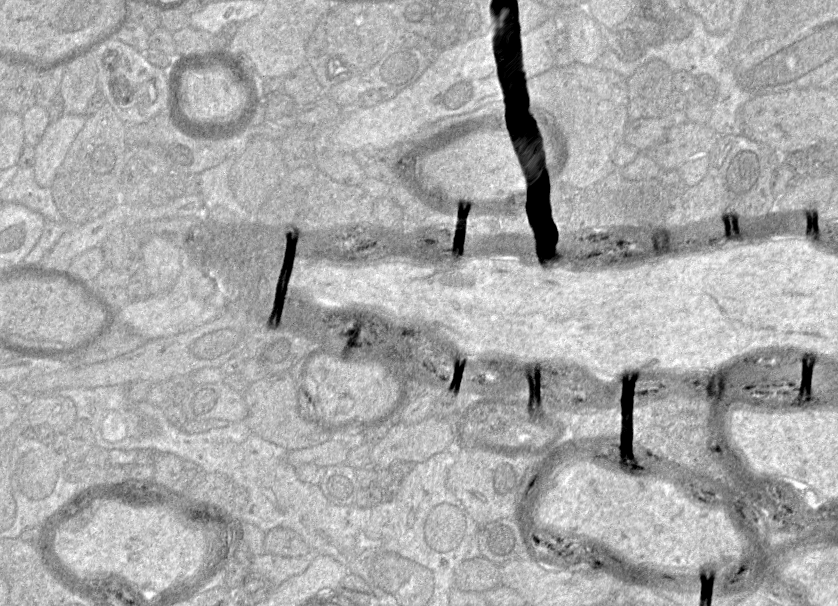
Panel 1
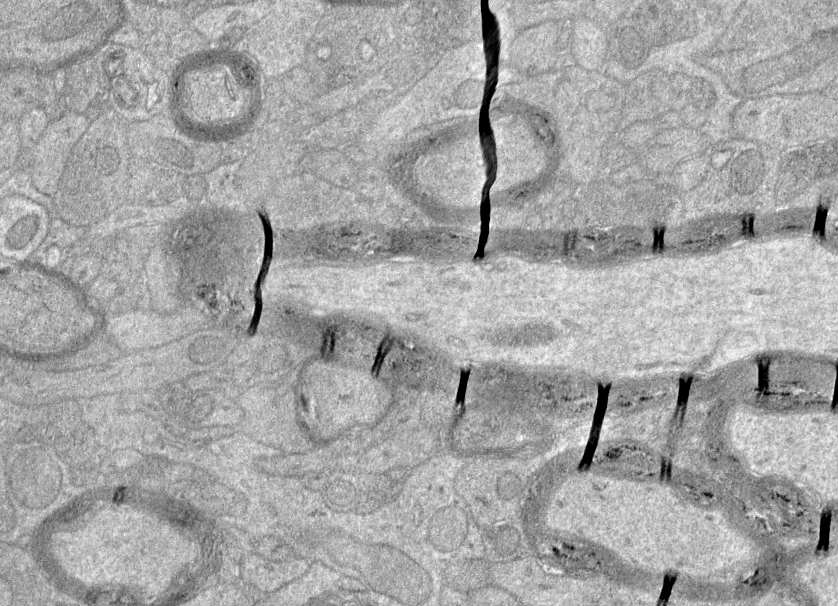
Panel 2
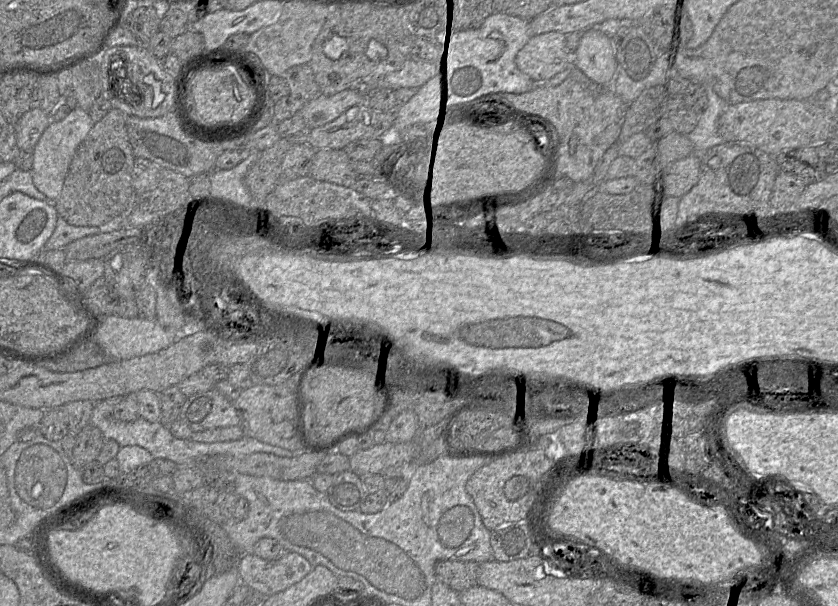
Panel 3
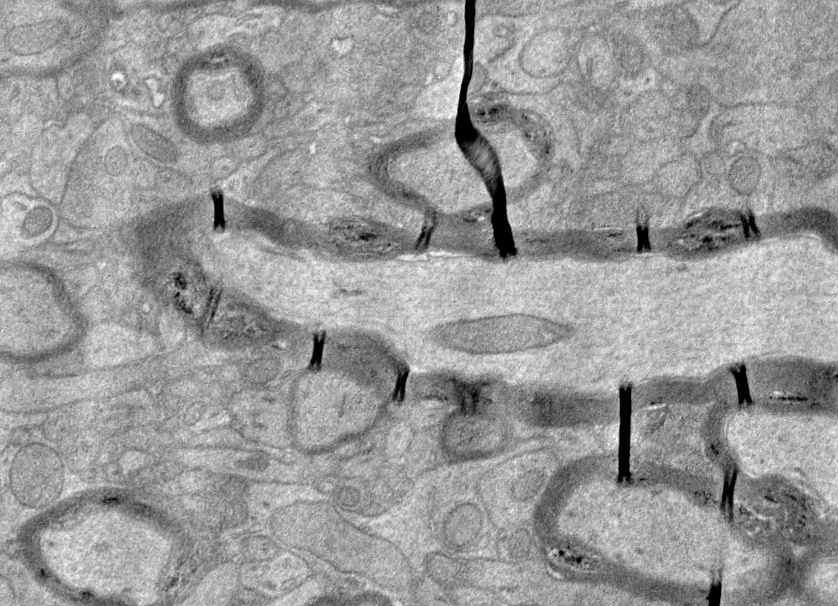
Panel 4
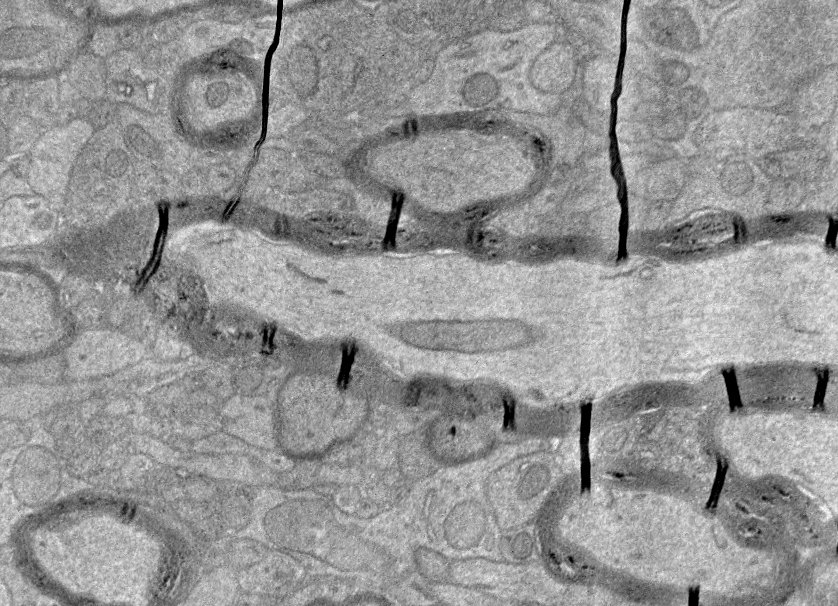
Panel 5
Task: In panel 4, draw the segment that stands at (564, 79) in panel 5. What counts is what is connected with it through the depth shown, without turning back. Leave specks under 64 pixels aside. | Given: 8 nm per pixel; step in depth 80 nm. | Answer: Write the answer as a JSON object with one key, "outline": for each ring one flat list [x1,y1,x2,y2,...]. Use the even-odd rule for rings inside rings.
{"outline":[[545,29,536,34,523,48,520,65,528,74,544,78,561,73,568,66,572,55,567,48,568,32,562,29]]}

